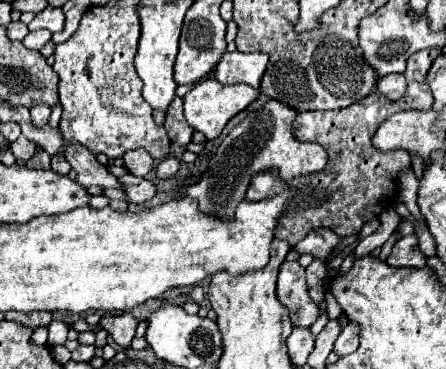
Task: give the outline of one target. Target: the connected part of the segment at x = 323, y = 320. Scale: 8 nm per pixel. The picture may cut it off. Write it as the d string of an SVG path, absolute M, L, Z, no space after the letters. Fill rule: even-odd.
M321 302L321 304L319 304L319 307L321 309L321 314L316 322L310 327L313 338L315 338L319 334L319 332L326 326L329 321L327 311L325 310L327 309L326 303Z

